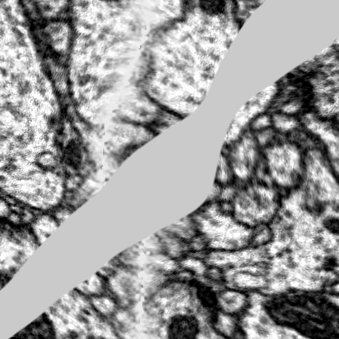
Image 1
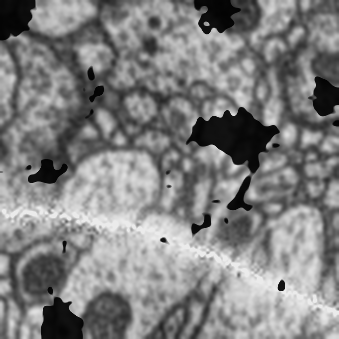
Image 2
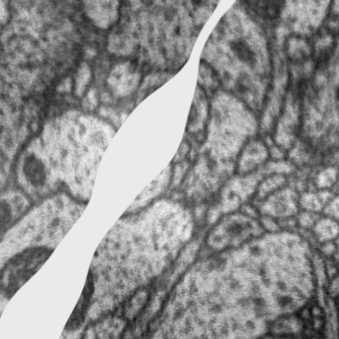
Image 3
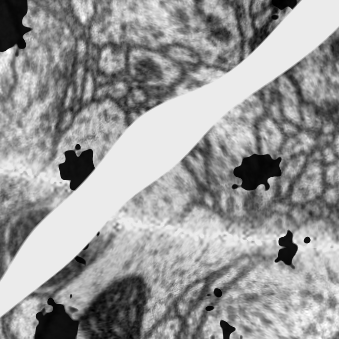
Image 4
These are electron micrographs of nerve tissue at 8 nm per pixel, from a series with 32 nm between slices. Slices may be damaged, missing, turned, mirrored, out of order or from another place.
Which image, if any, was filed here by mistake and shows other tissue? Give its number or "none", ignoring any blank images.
none

